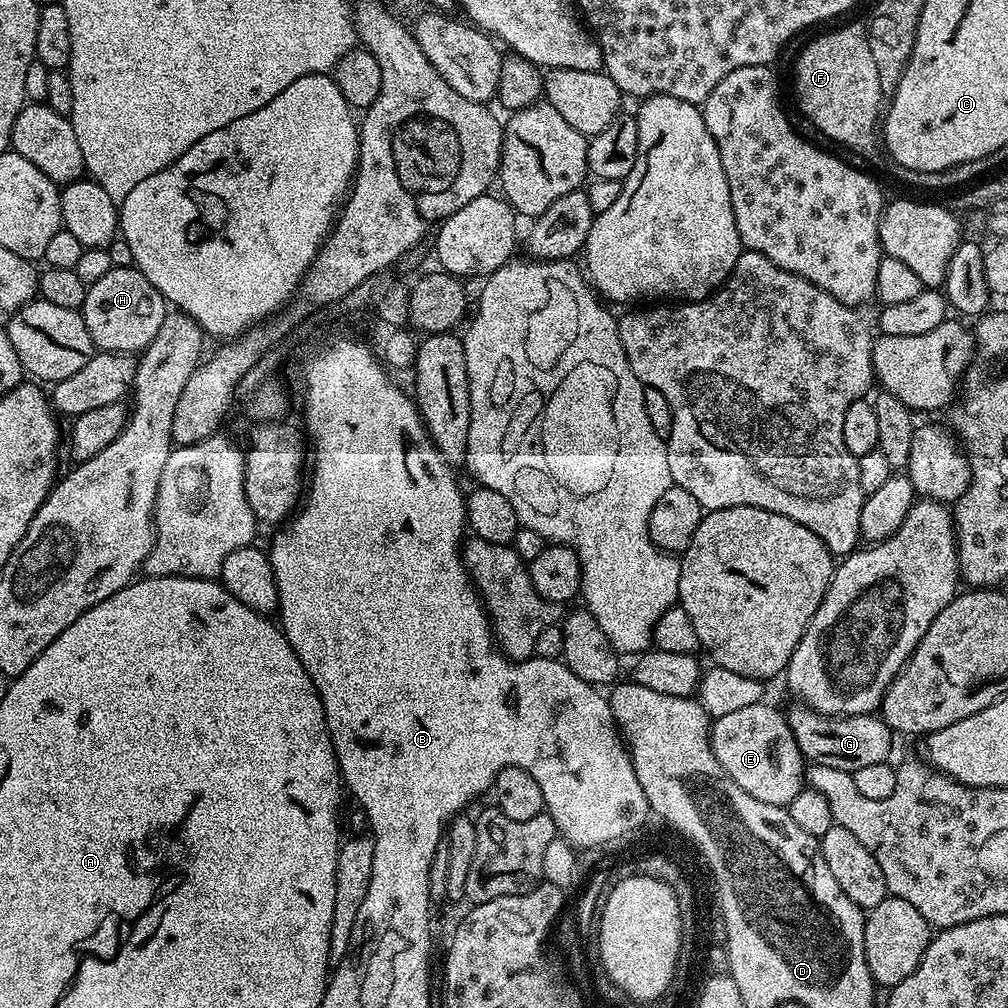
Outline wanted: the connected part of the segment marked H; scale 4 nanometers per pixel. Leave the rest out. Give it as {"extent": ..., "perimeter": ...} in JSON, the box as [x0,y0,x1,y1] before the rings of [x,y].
{"extent":[82,267,166,354],"perimeter":[[[112,267],[98,282],[88,285],[82,315],[99,351],[139,354],[154,342],[154,334],[158,334],[166,315],[166,301],[136,267]]]}

